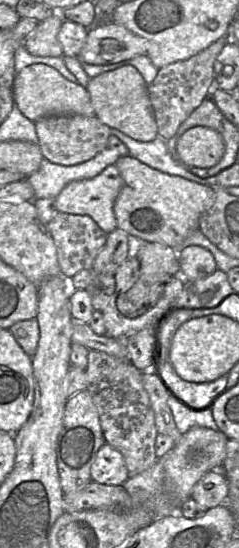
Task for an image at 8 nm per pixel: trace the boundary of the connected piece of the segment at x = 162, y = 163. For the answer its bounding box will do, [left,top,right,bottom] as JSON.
[111,129,208,185]

